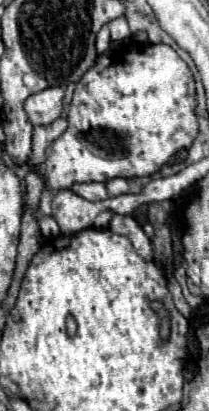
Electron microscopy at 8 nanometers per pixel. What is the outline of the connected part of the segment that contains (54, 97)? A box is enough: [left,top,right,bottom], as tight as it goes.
[24,87,64,125]

